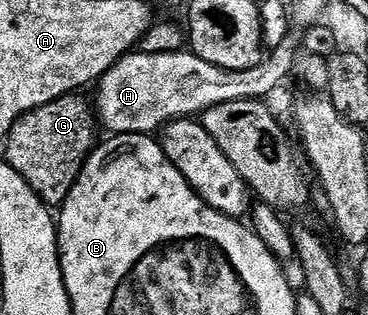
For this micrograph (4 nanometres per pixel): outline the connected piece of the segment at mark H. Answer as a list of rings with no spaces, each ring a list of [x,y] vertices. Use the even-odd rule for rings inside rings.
[[[141,50],[131,51],[129,54],[122,57],[121,60],[117,60],[110,69],[107,70],[105,74],[102,75],[100,81],[100,87],[102,87],[102,116],[100,112],[100,120],[107,124],[108,127],[114,134],[119,133],[141,133],[149,134],[148,132],[157,133],[163,125],[168,124],[173,120],[184,120],[187,118],[197,117],[199,114],[206,111],[207,108],[216,105],[222,105],[224,102],[236,101],[236,100],[245,100],[249,97],[250,92],[247,92],[246,89],[240,88],[238,84],[239,75],[237,73],[224,70],[215,65],[210,65],[206,61],[202,61],[200,58],[194,56],[194,54],[189,50],[181,50],[177,52],[166,52],[166,53],[148,53]]]

